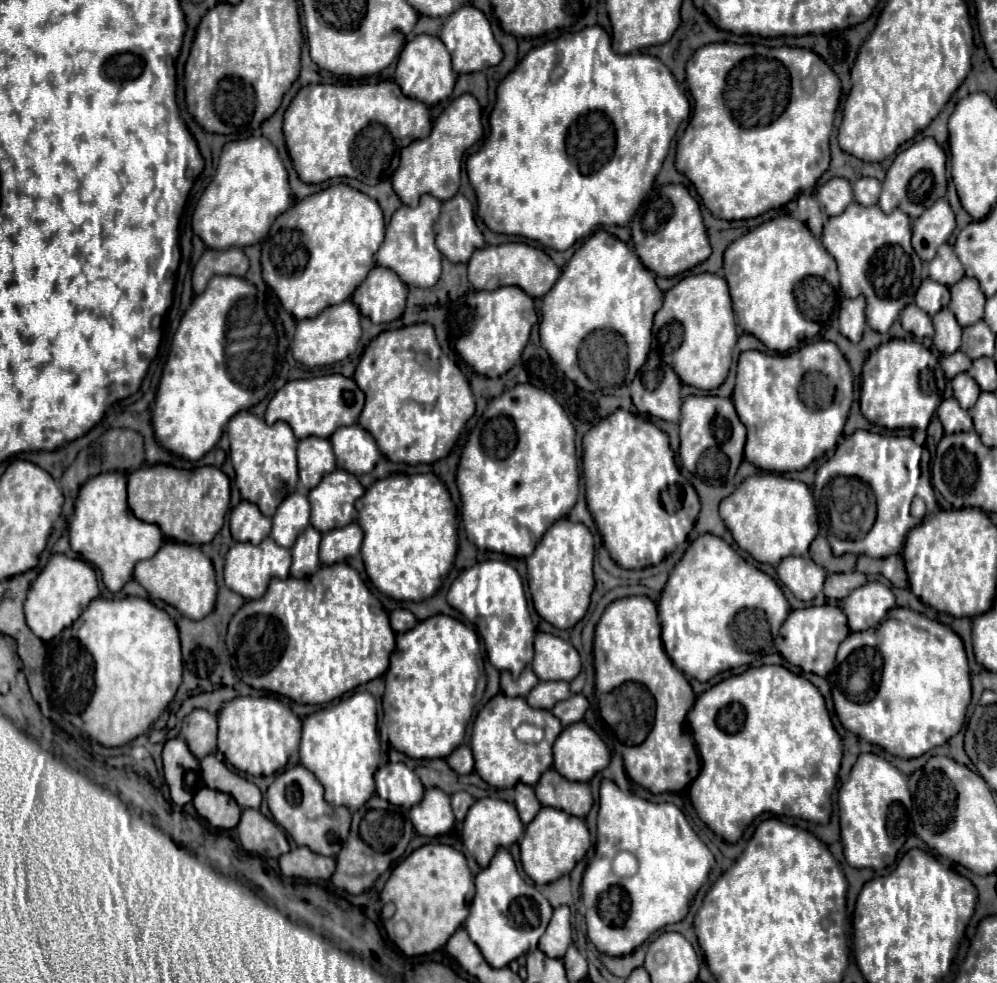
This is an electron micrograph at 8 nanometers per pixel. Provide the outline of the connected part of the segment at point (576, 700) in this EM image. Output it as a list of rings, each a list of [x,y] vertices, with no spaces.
[[[572,694],[568,700],[562,700],[552,708],[552,714],[562,722],[566,728],[568,724],[574,724],[576,720],[584,718],[584,712],[588,708],[588,700],[584,694]]]

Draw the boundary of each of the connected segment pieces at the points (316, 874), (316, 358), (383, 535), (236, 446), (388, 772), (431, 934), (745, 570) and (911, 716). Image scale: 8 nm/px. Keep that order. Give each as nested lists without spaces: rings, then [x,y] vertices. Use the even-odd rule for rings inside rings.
[[[294,848],[278,860],[284,876],[306,880],[328,880],[336,868],[334,858],[314,854],[308,848]]]
[[[344,300],[342,304],[328,306],[316,318],[300,320],[296,324],[292,354],[298,362],[306,366],[326,366],[348,358],[356,350],[358,340],[360,340],[360,310],[356,308],[356,304],[352,304],[352,300]]]
[[[432,472],[386,476],[366,490],[356,510],[364,530],[362,558],[372,584],[396,600],[430,598],[450,572],[458,548],[457,511],[442,480]]]
[[[238,412],[226,426],[230,438],[230,456],[236,470],[236,486],[244,500],[256,504],[260,512],[272,516],[278,504],[296,490],[298,468],[296,468],[296,436],[284,422],[268,426],[262,418],[252,412]]]
[[[391,763],[381,766],[374,775],[375,793],[390,804],[402,808],[412,808],[420,802],[424,786],[420,778],[404,763]]]
[[[426,844],[398,862],[380,892],[384,903],[394,902],[396,914],[386,934],[406,956],[430,954],[446,944],[446,940],[462,926],[474,896],[474,876],[468,870],[462,852],[446,844]]]
[[[714,534],[698,536],[688,546],[682,560],[674,566],[668,578],[670,578],[670,586],[666,582],[657,603],[661,639],[670,660],[686,676],[706,682],[718,672],[724,672],[742,664],[750,664],[774,650],[774,636],[780,630],[780,624],[786,620],[790,606],[780,586],[768,574],[748,564],[722,538]]]
[[[892,608],[892,612],[888,612],[888,618],[882,624],[878,624],[876,628],[870,628],[870,630],[864,630],[864,632],[850,632],[850,636],[838,648],[834,674],[836,674],[836,678],[834,678],[836,682],[832,682],[832,696],[834,696],[836,702],[840,702],[840,704],[834,704],[834,708],[836,708],[836,714],[838,714],[840,722],[842,722],[842,726],[848,732],[854,732],[856,736],[860,736],[862,740],[882,746],[886,752],[890,752],[890,754],[894,754],[898,758],[918,758],[918,756],[926,754],[928,750],[944,744],[954,734],[958,734],[958,730],[960,730],[960,726],[964,722],[966,708],[968,708],[971,700],[970,668],[960,636],[952,628],[940,624],[938,620],[930,620],[924,614],[914,612],[910,608]]]

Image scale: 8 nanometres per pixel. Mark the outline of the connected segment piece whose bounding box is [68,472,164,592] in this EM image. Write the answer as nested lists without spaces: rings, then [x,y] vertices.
[[[122,472],[98,474],[80,488],[68,532],[72,550],[100,568],[102,580],[110,592],[122,590],[122,586],[132,578],[136,562],[152,558],[164,542],[156,524],[132,516],[132,510],[126,504],[126,476]]]

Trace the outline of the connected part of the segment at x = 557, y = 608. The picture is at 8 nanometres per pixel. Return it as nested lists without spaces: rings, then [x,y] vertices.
[[[568,518],[558,520],[548,528],[542,542],[526,558],[528,564],[528,590],[532,592],[532,602],[536,612],[556,628],[572,628],[590,605],[595,587],[594,539],[590,530],[580,522],[570,522]]]

